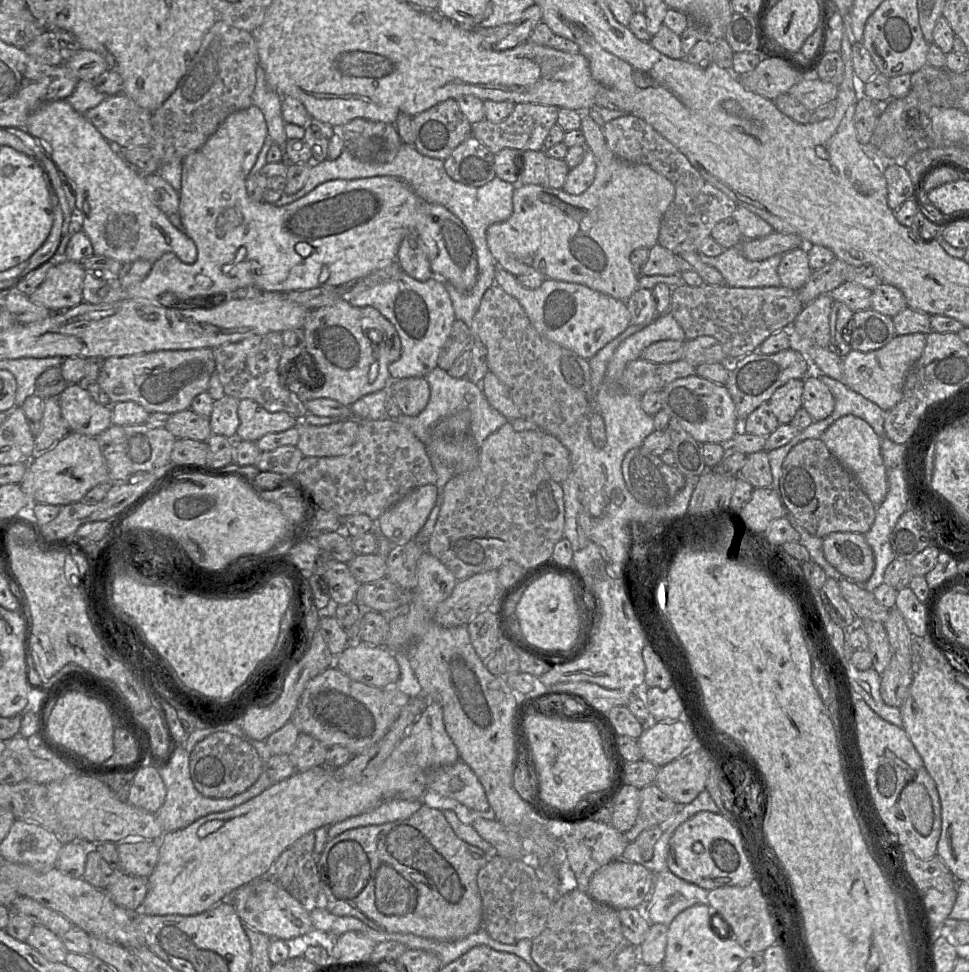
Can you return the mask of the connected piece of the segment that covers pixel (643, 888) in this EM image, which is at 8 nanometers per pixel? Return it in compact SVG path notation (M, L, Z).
M624 859L612 861L591 877L588 895L615 910L638 907L653 883L653 873L644 866Z

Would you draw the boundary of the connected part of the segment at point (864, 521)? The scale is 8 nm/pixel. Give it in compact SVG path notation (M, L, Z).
M806 439L790 450L782 463L779 491L788 511L813 536L823 538L833 532L866 534L875 520L876 507L821 439Z

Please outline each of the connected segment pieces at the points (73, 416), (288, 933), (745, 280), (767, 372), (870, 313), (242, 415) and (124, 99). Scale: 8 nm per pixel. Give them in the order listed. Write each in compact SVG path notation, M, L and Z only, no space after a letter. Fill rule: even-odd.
M70 384L57 397L61 414L71 432L97 437L112 425L111 405L101 405L93 400L84 384Z
M270 876L256 879L240 887L227 900L233 904L245 926L271 939L290 941L314 929L308 906L303 905Z
M740 246L725 249L718 256L699 253L700 260L715 267L729 287L758 288L782 286L778 266L783 254L776 254L761 261L751 261L741 252Z
M793 348L769 355L754 351L730 362L729 367L730 373L726 387L734 402L735 412L740 422L762 403L768 402L775 390L790 379L804 380L814 372L807 357Z
M872 309L855 312L848 324L852 350L868 352L889 343L896 336L892 318Z
M242 399L238 404L238 416L240 424L236 433L236 439L257 442L268 433L284 432L293 428L299 422L286 412L269 412L262 405L252 399Z
M124 94L106 97L84 116L109 143L121 148L149 146L152 141L152 113Z

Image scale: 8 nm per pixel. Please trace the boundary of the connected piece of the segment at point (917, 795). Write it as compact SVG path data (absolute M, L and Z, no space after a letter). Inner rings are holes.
M908 783L901 793L907 804L911 822L921 835L930 834L934 821L931 798L921 783Z

